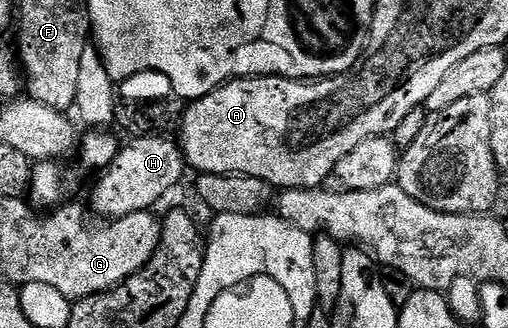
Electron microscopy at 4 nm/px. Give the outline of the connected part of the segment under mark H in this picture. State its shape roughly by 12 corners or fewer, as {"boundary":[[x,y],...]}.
{"boundary":[[140,136],[97,178],[103,218],[149,212],[188,165],[177,139]]}

